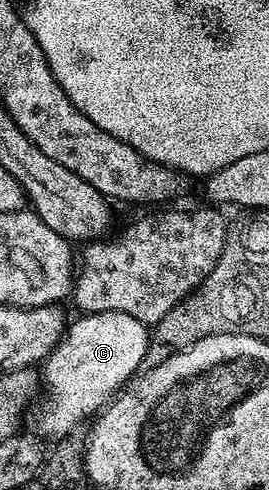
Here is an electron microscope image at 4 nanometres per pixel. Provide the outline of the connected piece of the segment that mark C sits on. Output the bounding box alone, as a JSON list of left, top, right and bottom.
[37,311,150,441]

